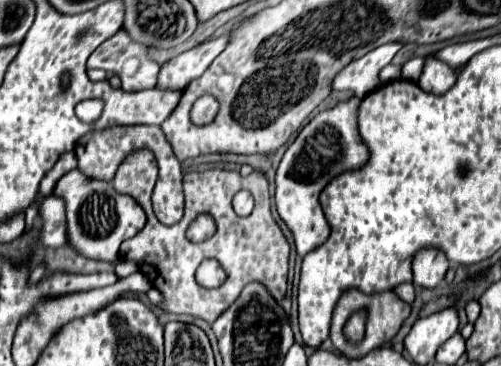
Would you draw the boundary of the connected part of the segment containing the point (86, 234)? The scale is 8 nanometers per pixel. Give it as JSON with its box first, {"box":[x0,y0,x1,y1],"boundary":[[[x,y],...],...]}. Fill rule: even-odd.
{"box":[54,171,146,261],"boundary":[[[68,171],[56,185],[54,195],[66,199],[68,239],[84,257],[98,261],[114,261],[118,257],[120,243],[134,237],[146,223],[146,213],[134,197],[118,193],[110,181],[86,177],[82,171]]]}

